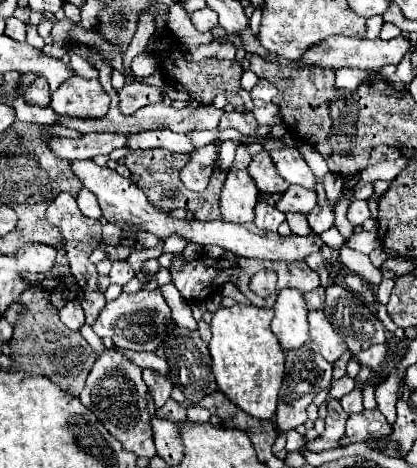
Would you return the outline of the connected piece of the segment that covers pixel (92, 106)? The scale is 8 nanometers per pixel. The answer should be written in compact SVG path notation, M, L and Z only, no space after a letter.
M73 76L51 92L49 106L69 118L103 118L109 110L109 96L97 80Z

